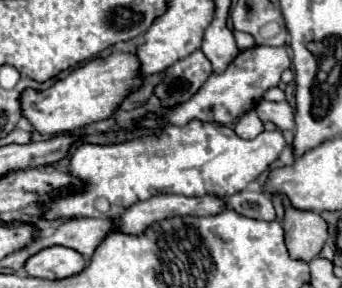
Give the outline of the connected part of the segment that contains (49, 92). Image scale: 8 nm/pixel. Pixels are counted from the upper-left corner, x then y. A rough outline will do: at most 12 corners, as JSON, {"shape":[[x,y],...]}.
{"shape":[[133,53],[91,59],[25,89],[41,135],[107,119],[139,87]]}

